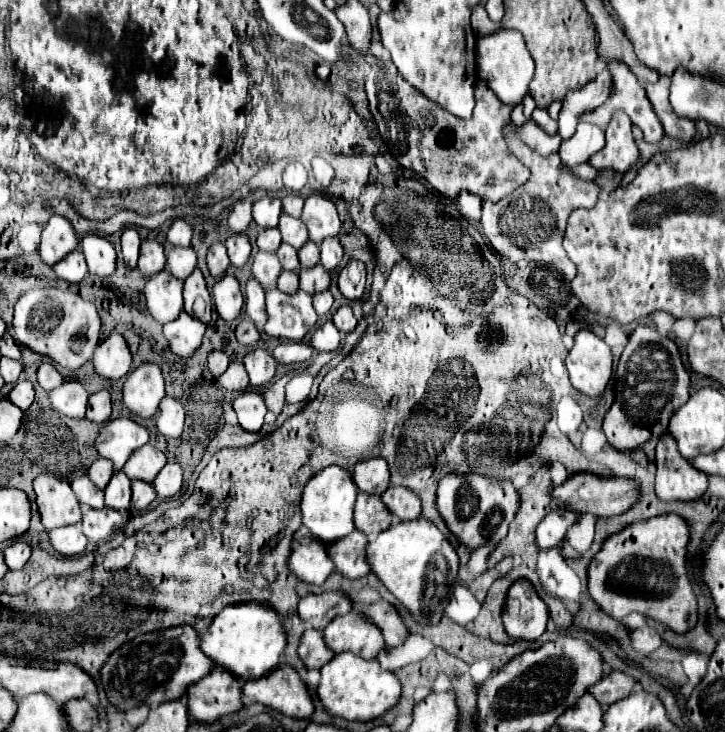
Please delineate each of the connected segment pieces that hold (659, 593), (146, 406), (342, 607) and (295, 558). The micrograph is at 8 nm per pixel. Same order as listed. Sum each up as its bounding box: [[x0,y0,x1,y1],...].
[[588,515,698,631],[122,363,164,419],[298,591,352,629],[288,527,334,585]]

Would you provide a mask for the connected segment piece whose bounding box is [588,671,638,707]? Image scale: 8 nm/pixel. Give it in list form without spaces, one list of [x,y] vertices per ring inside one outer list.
[[[612,671],[602,681],[592,685],[588,689],[588,693],[592,693],[604,707],[608,707],[610,703],[626,699],[626,695],[630,695],[636,687],[638,687],[636,679],[632,679],[630,675],[626,675],[622,671]]]

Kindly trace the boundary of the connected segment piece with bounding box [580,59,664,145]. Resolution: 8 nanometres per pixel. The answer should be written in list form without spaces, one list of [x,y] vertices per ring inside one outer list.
[[[616,59],[606,61],[606,69],[610,71],[610,75],[612,75],[612,79],[614,79],[614,87],[612,87],[612,91],[610,91],[606,103],[592,112],[586,111],[586,113],[583,113],[580,116],[580,121],[592,122],[594,125],[598,125],[600,129],[606,129],[606,123],[610,121],[610,115],[612,115],[614,111],[626,111],[626,115],[632,119],[632,123],[636,123],[636,125],[642,129],[646,143],[652,143],[652,145],[660,143],[662,137],[664,137],[662,123],[660,123],[660,119],[654,115],[654,111],[652,111],[652,107],[650,107],[650,99],[646,99],[646,89],[638,83],[636,75],[628,69],[628,65],[626,65],[624,61],[616,61]]]

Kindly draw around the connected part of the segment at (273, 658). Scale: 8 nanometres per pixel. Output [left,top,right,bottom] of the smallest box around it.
[200,601,288,681]

